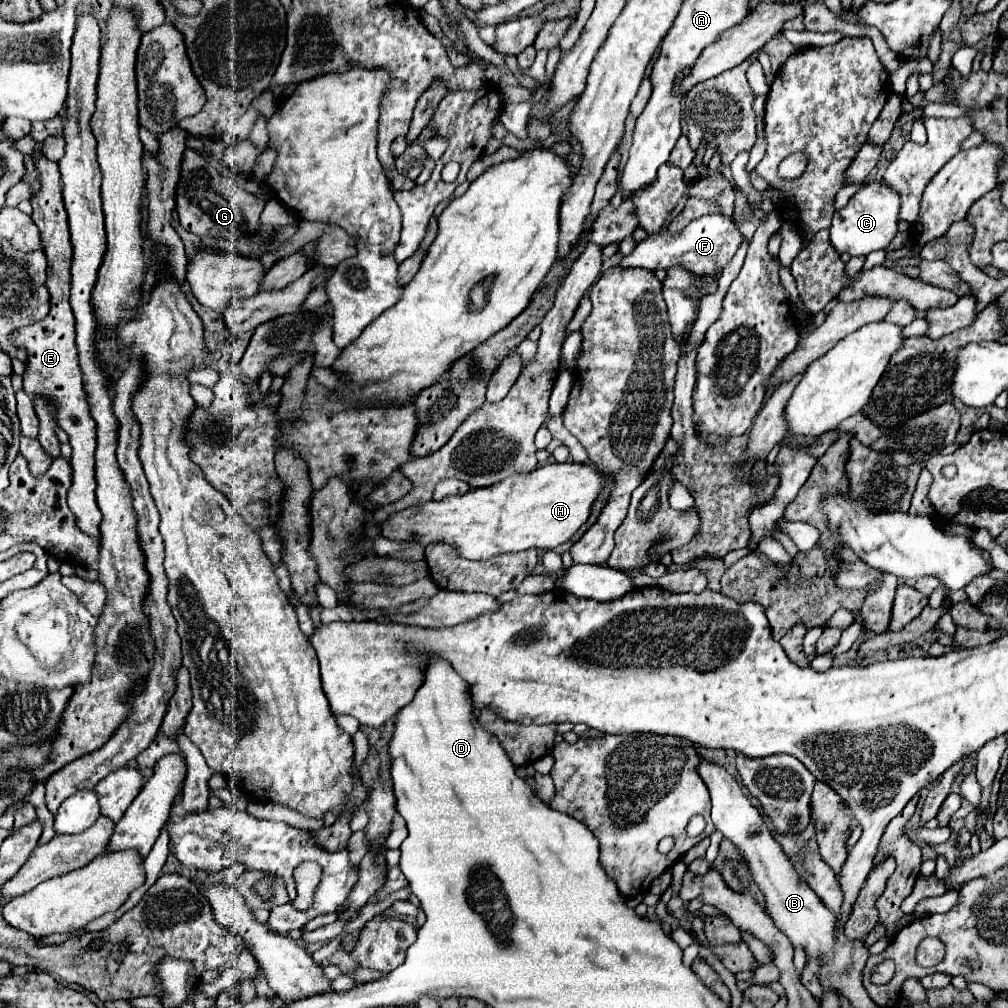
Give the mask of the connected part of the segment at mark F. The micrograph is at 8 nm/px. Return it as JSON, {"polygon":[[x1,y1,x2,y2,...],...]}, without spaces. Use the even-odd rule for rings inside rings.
{"polygon":[[713,214,713,216,703,216,691,222,691,226,687,226,687,230,679,234,679,238,671,238,669,232,647,236,635,246,635,250,629,256,621,258,619,266,623,268,639,266,645,270,657,270,657,268,667,270,673,266,683,266,685,270,703,276,703,274,711,274,715,266,727,266,727,262,735,256,741,242,743,242,743,234,739,232,739,228,729,218]]}

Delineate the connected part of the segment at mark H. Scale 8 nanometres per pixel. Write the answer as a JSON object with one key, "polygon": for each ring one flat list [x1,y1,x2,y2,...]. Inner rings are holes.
{"polygon":[[555,462,527,474,509,476,493,486,469,490,463,496,447,496,439,502,429,500,421,506,393,512,381,522,381,532,389,540,419,542,423,548,445,542,467,560,487,560,527,548,553,550,557,544,541,542,567,542,589,518,601,488,603,480,591,466]]}

